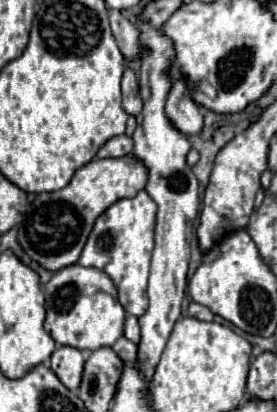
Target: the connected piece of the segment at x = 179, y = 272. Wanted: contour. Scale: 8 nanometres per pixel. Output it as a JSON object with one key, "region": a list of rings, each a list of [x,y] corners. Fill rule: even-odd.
{"region":[[[139,20],[141,32],[141,76],[139,76],[139,94],[143,98],[143,110],[137,114],[137,128],[133,132],[133,156],[137,156],[149,168],[149,182],[145,190],[159,206],[157,212],[157,230],[155,230],[155,250],[151,260],[151,276],[149,276],[149,308],[139,318],[141,324],[141,340],[135,364],[141,370],[147,390],[153,378],[159,356],[169,340],[169,334],[175,322],[181,316],[181,300],[187,286],[187,266],[189,266],[189,246],[193,238],[193,222],[197,218],[199,196],[197,196],[197,178],[185,162],[191,144],[185,134],[181,134],[165,114],[165,100],[173,86],[171,64],[175,58],[175,48],[171,38],[167,38],[161,30],[153,28],[149,22]]]}

